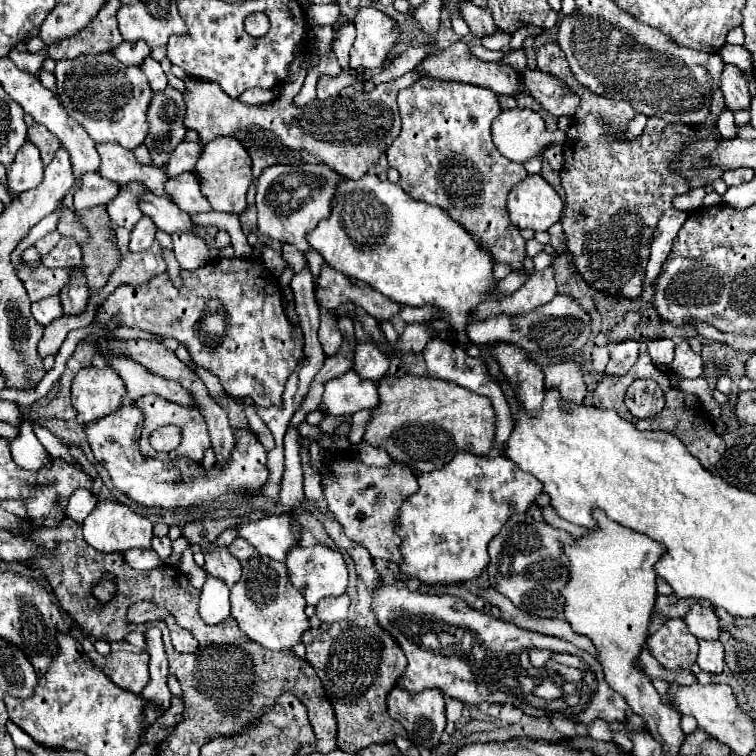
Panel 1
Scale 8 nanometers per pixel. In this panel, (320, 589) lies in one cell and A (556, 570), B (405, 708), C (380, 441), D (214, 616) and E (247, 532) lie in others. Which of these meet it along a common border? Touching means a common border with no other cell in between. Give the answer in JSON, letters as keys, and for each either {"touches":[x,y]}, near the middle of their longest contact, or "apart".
{"A":"apart","B":"apart","C":"apart","D":"apart","E":{"touches":[287,552]}}

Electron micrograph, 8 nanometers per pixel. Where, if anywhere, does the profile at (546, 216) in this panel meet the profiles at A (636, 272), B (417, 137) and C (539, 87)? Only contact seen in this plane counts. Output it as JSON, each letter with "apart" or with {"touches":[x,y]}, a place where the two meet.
{"A":{"touches":[562,211]},"B":{"touches":[507,206]},"C":"apart"}

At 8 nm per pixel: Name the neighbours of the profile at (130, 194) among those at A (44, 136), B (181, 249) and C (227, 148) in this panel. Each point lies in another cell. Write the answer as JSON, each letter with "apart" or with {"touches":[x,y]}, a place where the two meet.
{"A":"apart","B":"apart","C":"apart"}

